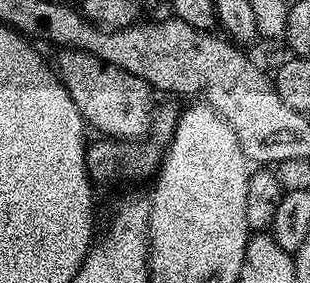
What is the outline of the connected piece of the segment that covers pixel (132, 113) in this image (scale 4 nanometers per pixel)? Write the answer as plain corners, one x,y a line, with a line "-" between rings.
67,48
58,55
56,73
87,126
118,141
138,141
151,132
156,103
152,101
154,91
150,84
86,51

